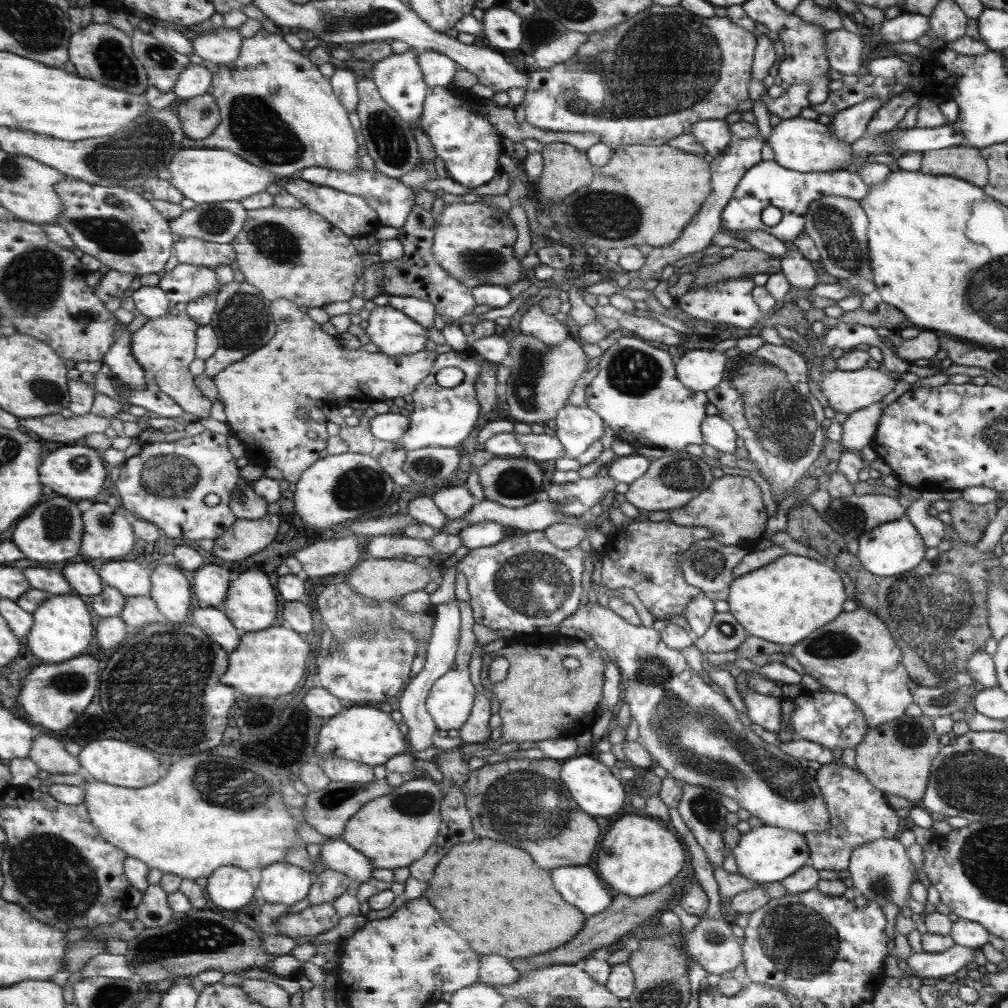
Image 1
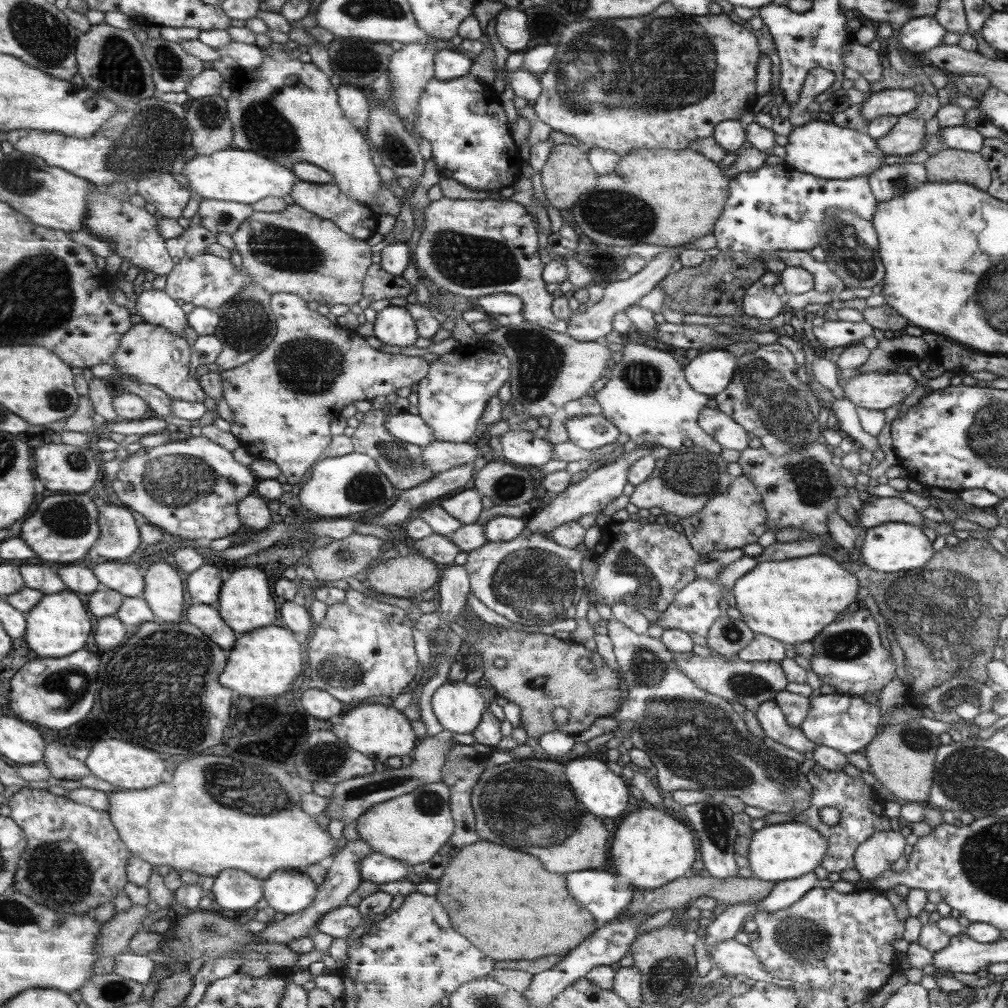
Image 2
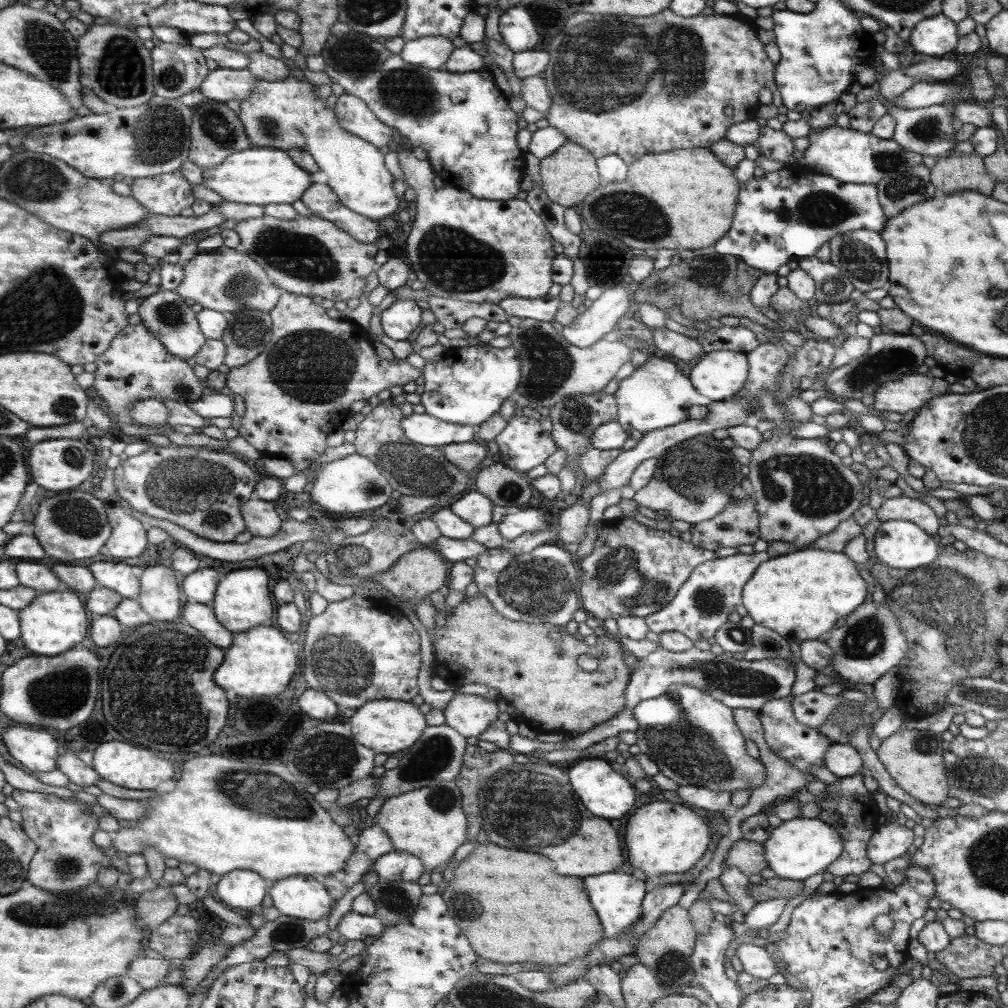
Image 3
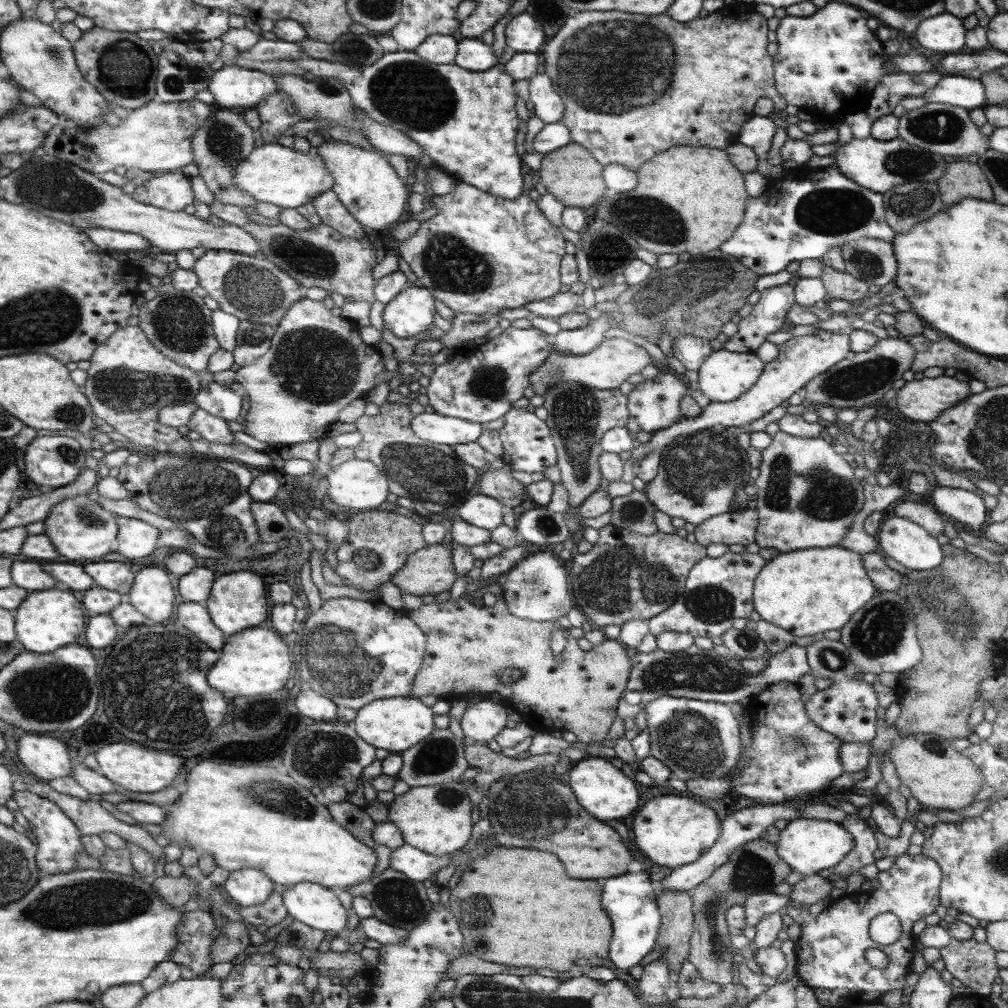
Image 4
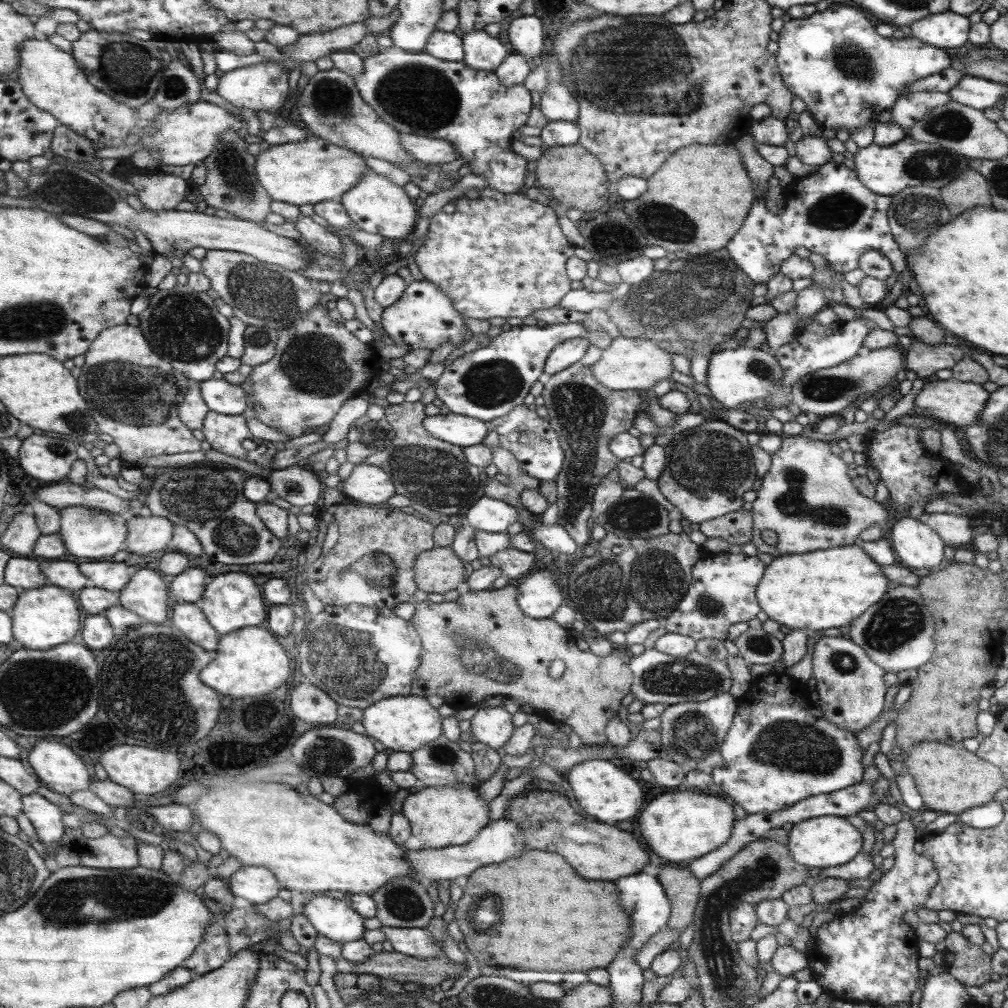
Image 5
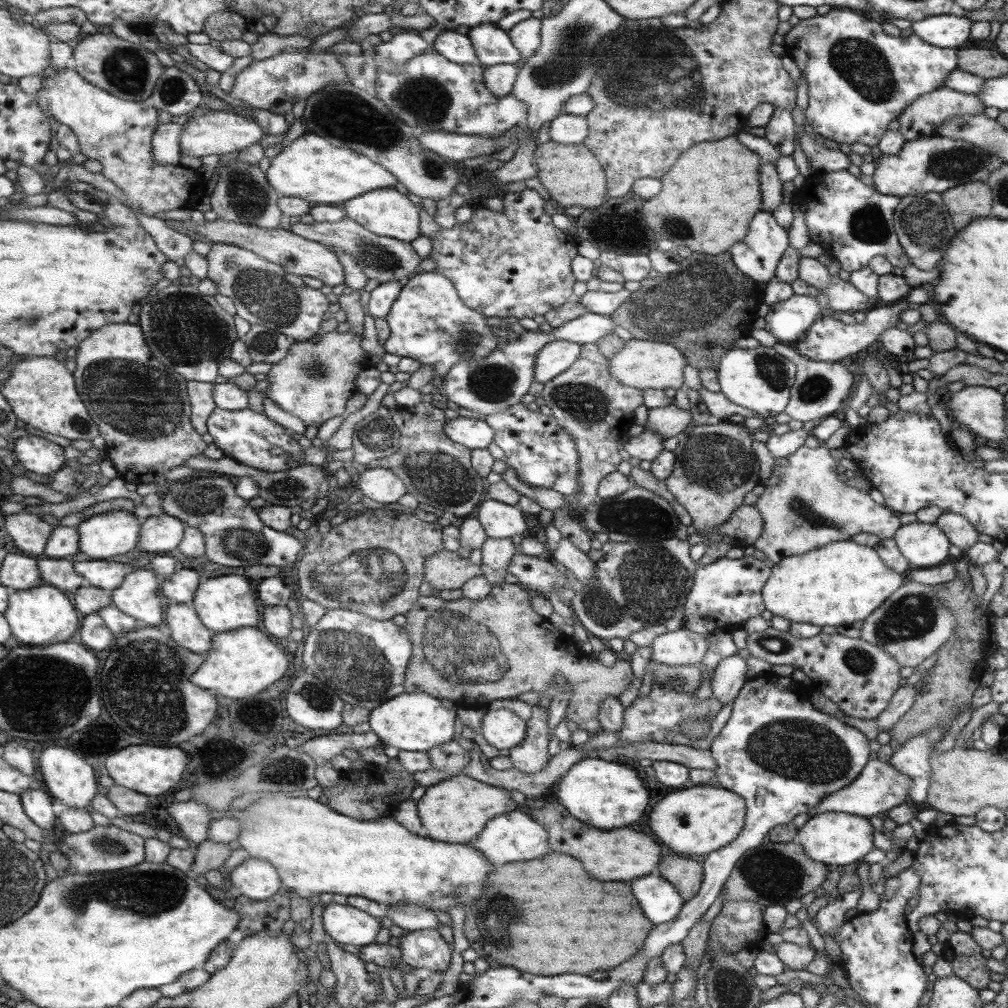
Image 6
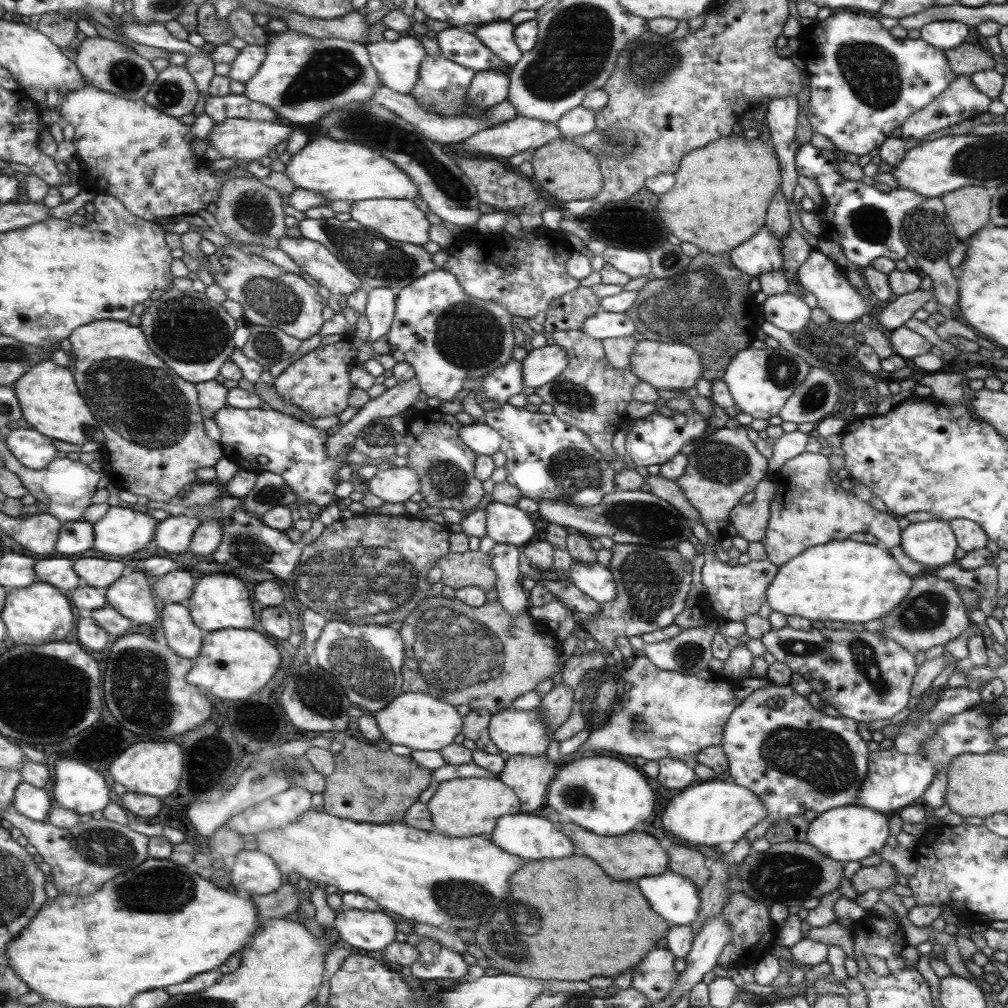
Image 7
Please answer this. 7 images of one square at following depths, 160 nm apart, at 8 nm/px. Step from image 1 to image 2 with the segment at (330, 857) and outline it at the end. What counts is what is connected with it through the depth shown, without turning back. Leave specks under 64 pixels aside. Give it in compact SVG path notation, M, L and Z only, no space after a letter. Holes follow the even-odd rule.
M367 853L360 862L360 871L363 880L375 884L387 884L404 879L410 866L381 853Z

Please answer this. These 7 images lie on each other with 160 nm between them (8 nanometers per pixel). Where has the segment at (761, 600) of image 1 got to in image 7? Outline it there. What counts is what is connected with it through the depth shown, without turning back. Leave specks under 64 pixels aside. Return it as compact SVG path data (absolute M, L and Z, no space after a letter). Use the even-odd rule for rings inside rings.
M846 539L807 548L801 555L783 564L771 580L769 588L765 590L765 599L773 612L785 616L799 616L813 624L821 624L824 620L862 624L879 618L895 604L899 604L903 596L907 596L913 583L913 578L899 569L888 550L881 545L865 545Z

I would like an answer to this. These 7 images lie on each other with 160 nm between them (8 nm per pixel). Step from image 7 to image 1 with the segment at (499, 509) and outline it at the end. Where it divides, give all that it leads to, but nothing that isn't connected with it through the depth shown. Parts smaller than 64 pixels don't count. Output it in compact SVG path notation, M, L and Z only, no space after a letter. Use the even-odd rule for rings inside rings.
M461 483L443 486L430 498L449 522L461 518L475 504L473 496L465 487L462 487Z

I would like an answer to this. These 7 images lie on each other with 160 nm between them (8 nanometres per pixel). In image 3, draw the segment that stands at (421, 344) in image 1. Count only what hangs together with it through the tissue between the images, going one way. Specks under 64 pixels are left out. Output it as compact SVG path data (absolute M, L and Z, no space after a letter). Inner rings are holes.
M410 299L396 300L381 312L384 334L393 340L405 340L420 323L422 308Z

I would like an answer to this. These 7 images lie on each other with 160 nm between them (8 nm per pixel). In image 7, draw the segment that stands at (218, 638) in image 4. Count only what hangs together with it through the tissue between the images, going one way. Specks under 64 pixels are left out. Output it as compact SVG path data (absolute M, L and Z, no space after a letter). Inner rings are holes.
M166 603L161 620L161 632L165 634L163 641L174 648L179 656L191 660L199 658L207 632L195 624L190 609L183 604Z

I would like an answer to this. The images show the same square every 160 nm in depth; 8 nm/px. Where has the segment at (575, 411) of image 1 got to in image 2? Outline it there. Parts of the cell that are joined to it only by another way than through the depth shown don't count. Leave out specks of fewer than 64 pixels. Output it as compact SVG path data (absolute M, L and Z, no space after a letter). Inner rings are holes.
M603 415L571 417L562 423L567 431L568 441L583 450L595 450L621 438L615 425L605 420Z

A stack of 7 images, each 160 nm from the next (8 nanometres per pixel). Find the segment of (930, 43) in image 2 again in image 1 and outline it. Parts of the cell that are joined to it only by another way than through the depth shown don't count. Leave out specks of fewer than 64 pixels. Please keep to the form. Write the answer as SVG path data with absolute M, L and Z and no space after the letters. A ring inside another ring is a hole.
M902 12L898 17L884 18L880 24L879 36L885 43L916 42L927 30L929 20L926 16Z

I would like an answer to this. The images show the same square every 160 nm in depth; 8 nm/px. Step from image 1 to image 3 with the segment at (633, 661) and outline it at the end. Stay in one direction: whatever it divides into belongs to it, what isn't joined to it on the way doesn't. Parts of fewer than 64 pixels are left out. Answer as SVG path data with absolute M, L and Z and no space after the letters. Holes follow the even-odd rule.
M671 684L663 695L635 704L632 717L637 723L635 745L638 752L650 757L658 765L658 771L678 786L697 786L713 792L753 790L765 780L765 769L759 758L754 759L745 750L743 735L731 715L731 709L711 698L709 693L686 684Z

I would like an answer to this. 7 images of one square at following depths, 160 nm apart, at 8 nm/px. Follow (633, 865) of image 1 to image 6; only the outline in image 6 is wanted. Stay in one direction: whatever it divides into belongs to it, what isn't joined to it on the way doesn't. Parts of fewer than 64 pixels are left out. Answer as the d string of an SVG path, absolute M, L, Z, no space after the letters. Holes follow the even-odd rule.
M695 786L675 790L663 796L649 812L647 826L651 834L663 844L667 853L684 857L685 854L704 856L715 852L737 838L745 822L746 806L743 799L725 788Z

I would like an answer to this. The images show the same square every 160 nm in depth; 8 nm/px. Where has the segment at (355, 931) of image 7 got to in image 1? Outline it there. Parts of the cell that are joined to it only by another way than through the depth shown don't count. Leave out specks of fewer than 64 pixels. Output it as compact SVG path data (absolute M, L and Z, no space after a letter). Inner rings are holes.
M283 860L261 868L258 891L266 902L296 906L307 898L314 881L307 869Z

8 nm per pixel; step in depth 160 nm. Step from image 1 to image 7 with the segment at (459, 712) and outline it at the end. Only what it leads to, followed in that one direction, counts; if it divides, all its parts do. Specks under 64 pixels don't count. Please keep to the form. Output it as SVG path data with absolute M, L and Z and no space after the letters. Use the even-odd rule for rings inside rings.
M538 706L529 711L509 708L492 714L487 732L498 750L510 755L543 755L553 740Z

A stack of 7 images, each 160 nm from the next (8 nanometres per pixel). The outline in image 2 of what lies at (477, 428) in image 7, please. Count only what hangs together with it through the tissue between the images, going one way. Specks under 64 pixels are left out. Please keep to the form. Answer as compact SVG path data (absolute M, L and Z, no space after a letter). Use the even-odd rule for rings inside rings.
M407 412L389 415L386 420L387 430L399 440L407 444L424 447L429 441L434 440L431 429L419 418Z

